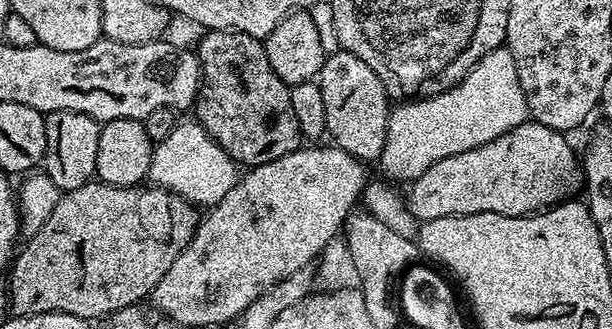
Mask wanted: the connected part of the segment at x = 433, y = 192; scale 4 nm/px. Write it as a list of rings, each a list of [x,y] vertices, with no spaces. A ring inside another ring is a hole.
[[[521,123],[488,144],[469,149],[465,153],[455,153],[453,157],[445,157],[445,161],[437,161],[437,165],[429,165],[429,169],[425,169],[421,177],[410,180],[411,192],[406,192],[405,195],[407,207],[416,220],[426,221],[473,213],[501,213],[505,217],[521,217],[568,202],[572,197],[578,196],[575,195],[578,191],[580,194],[585,180],[580,156],[575,156],[567,139],[570,138],[564,132],[554,131],[540,123]]]

